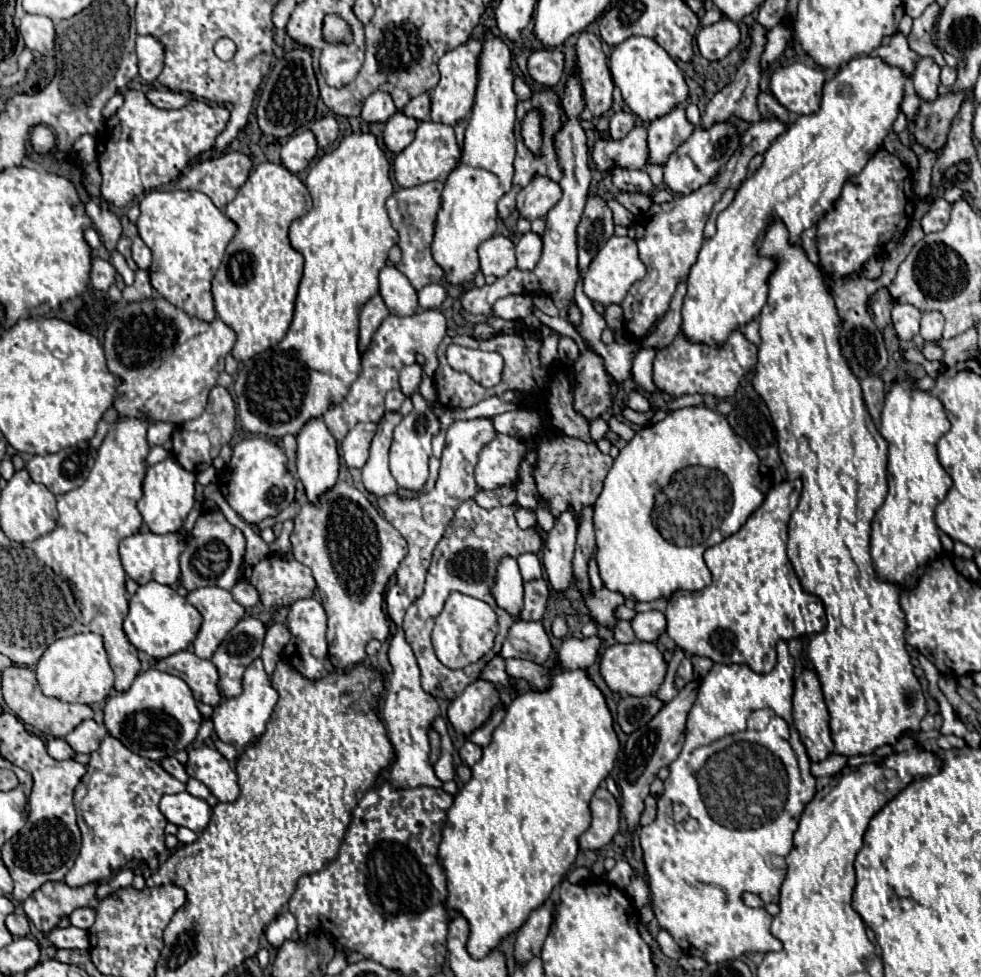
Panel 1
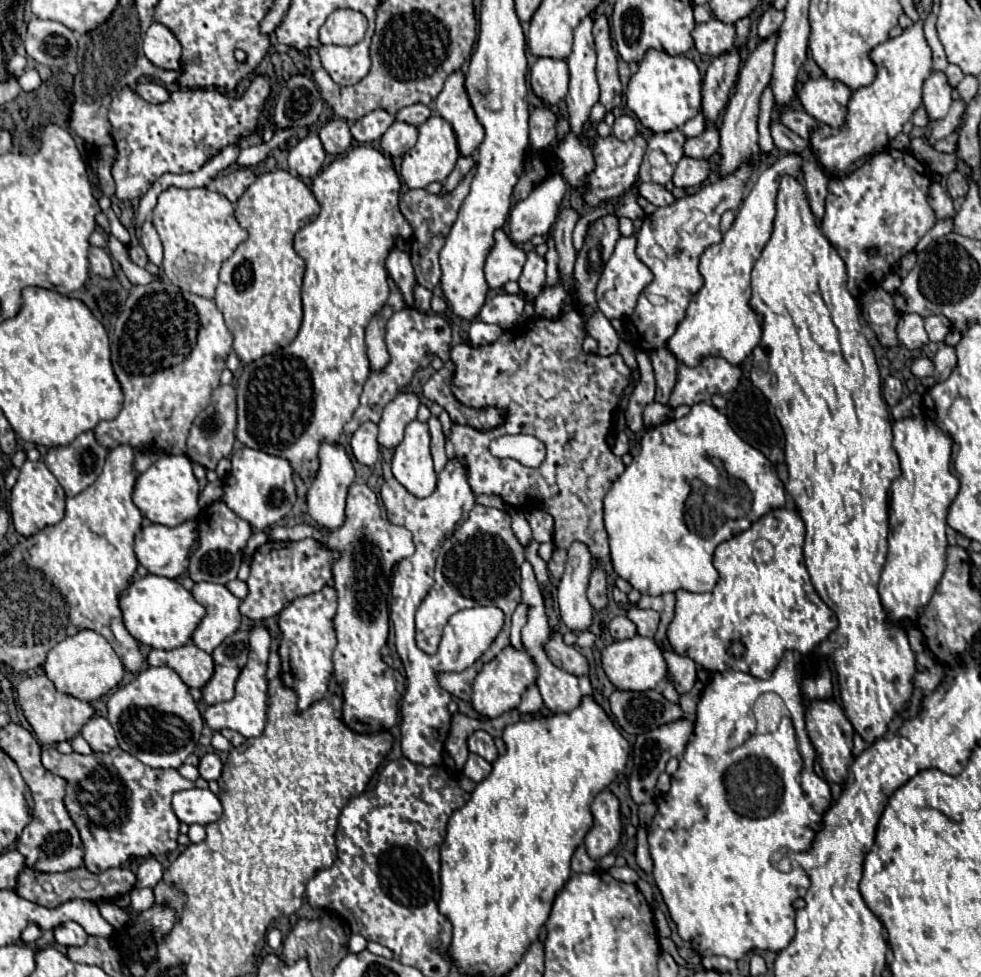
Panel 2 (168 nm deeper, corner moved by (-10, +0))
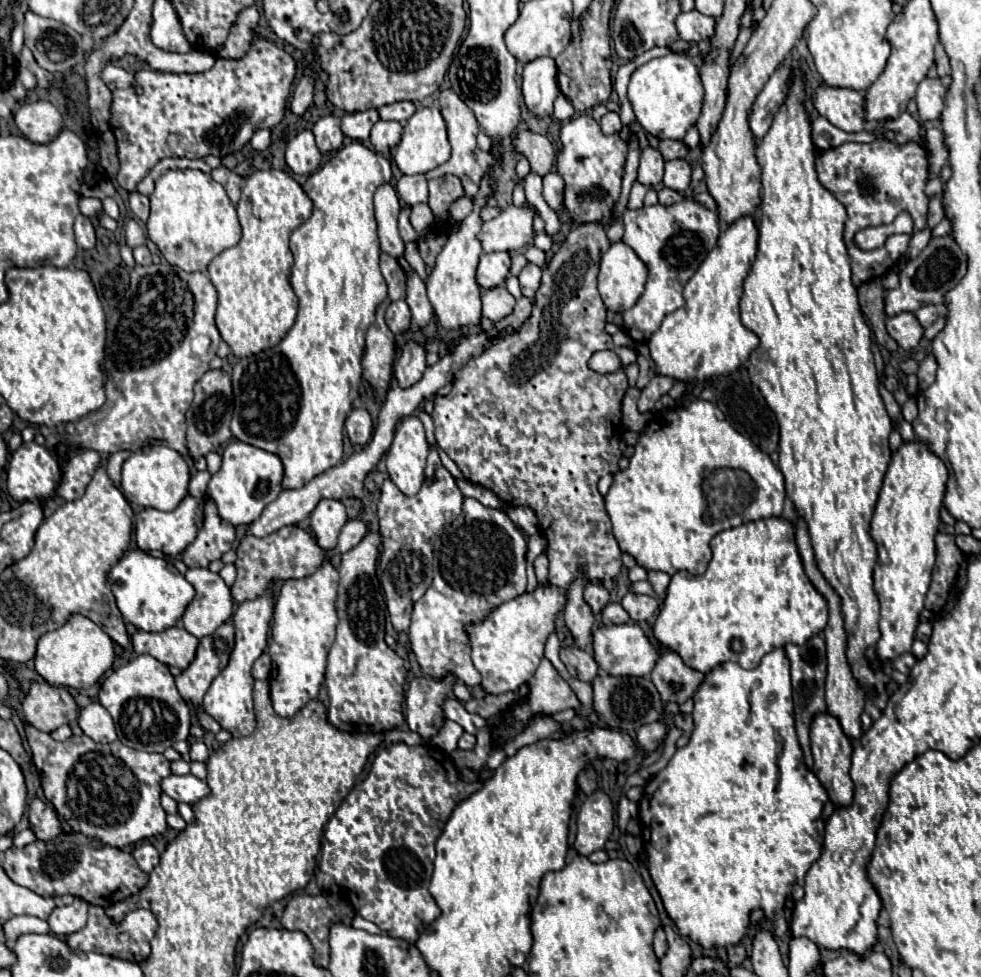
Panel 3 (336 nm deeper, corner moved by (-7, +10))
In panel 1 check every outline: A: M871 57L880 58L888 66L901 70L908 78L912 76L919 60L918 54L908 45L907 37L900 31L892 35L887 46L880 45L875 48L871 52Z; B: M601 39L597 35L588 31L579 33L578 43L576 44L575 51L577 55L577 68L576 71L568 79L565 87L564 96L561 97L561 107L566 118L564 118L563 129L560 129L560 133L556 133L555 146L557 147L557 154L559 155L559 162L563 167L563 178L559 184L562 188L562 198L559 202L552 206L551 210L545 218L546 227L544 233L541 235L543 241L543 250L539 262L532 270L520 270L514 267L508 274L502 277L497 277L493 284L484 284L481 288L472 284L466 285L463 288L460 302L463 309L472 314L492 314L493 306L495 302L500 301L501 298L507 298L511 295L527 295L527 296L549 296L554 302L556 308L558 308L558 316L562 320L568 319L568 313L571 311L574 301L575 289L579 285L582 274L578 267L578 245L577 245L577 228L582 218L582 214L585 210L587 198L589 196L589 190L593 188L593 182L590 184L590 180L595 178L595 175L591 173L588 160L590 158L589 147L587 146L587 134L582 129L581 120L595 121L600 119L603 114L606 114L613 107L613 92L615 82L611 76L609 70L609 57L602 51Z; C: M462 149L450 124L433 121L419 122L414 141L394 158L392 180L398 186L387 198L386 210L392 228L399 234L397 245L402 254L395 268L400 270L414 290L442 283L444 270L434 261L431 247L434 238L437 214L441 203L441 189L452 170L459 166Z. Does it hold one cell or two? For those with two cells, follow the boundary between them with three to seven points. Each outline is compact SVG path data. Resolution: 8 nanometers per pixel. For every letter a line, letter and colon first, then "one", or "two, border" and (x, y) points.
A: one
B: two, border (576, 71), (584, 103), (578, 114), (579, 121)
C: two, border (443, 183), (432, 180), (411, 187), (398, 187)

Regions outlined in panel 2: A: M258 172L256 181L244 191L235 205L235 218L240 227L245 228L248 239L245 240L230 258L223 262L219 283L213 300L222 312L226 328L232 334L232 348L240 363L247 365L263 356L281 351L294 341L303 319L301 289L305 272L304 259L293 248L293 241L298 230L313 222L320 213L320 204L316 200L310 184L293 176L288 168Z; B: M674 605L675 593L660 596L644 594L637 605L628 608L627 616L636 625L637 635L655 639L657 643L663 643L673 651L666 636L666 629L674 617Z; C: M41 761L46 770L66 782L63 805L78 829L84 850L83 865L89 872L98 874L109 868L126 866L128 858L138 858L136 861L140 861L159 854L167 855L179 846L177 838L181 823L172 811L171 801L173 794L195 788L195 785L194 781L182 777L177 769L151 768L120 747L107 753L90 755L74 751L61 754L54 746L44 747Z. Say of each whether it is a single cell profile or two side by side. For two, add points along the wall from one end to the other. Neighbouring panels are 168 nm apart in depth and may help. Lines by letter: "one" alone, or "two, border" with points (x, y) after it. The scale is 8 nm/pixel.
A: one
B: two, border (636, 606), (651, 608), (659, 615), (658, 627), (654, 634), (655, 638)
C: one

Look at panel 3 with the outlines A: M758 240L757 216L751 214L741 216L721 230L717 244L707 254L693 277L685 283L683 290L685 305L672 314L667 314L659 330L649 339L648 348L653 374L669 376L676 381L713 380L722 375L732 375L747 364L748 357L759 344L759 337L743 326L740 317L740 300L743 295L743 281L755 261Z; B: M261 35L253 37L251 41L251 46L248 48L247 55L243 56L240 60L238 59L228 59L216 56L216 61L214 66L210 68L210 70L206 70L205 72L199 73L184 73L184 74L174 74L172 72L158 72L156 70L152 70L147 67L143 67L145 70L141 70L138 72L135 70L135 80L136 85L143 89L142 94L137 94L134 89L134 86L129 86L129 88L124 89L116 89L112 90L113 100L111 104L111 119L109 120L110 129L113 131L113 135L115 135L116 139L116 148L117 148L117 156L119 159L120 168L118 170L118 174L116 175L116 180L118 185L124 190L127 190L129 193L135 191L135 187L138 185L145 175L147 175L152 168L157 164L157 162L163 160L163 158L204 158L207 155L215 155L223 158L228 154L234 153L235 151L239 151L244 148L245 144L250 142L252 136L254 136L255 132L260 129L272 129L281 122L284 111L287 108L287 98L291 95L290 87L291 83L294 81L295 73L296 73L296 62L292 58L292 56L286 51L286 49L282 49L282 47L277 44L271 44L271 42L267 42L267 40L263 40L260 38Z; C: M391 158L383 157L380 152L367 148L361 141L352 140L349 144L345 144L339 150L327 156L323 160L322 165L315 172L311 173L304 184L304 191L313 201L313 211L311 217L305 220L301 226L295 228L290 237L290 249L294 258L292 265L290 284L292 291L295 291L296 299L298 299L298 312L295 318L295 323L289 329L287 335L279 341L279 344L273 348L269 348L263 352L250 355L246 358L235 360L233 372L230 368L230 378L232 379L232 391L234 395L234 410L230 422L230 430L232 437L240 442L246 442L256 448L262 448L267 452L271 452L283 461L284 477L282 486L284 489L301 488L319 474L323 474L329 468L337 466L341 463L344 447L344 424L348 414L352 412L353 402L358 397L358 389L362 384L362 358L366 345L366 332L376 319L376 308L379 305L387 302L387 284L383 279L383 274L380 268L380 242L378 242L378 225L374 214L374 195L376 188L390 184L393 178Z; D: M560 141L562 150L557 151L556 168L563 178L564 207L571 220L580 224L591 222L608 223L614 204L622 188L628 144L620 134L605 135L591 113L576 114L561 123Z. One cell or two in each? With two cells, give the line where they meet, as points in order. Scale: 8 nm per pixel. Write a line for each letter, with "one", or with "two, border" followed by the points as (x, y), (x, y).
A: one
B: one
C: one
D: one

